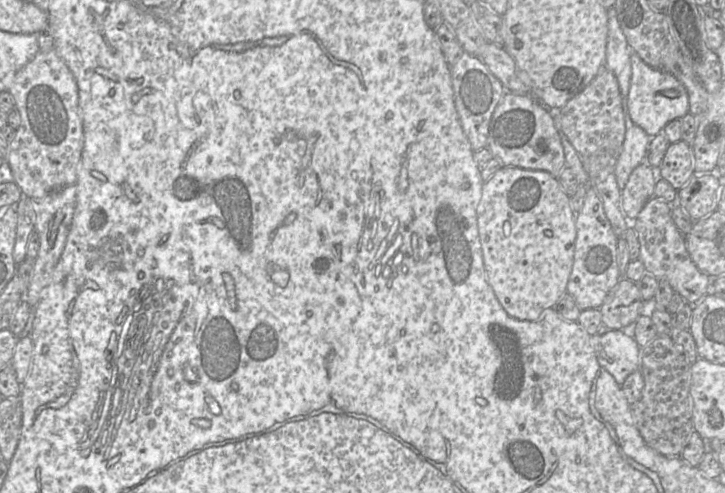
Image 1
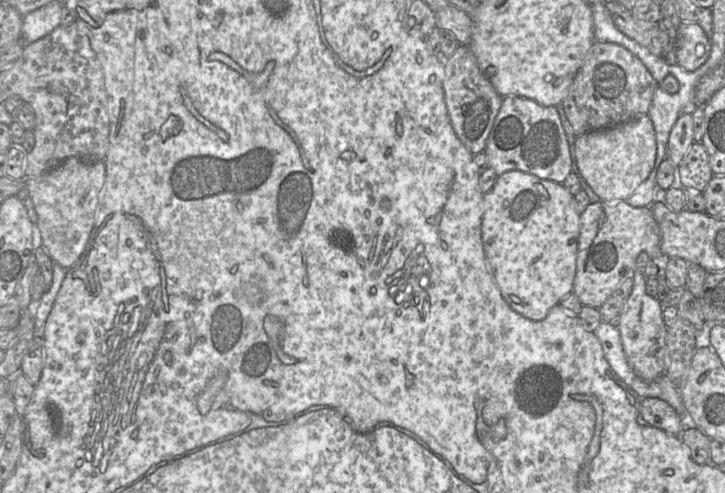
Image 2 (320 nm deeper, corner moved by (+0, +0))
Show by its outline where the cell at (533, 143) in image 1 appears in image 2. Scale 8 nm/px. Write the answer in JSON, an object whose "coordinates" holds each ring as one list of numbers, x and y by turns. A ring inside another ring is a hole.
{"coordinates":[[503,97,501,107,487,138,484,153,489,167,495,171,497,176,511,170,519,170,533,174,541,179,562,184,572,172,569,144,556,107,543,106,532,99,523,97]]}

